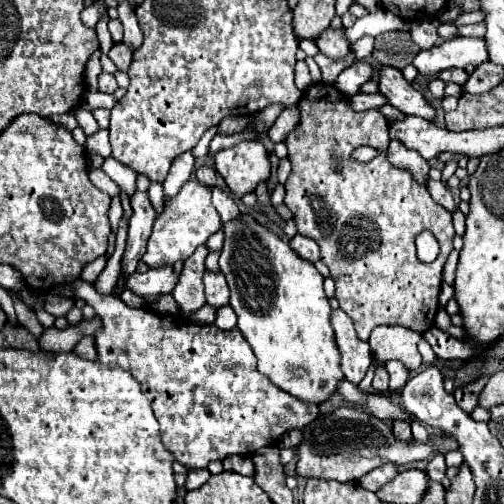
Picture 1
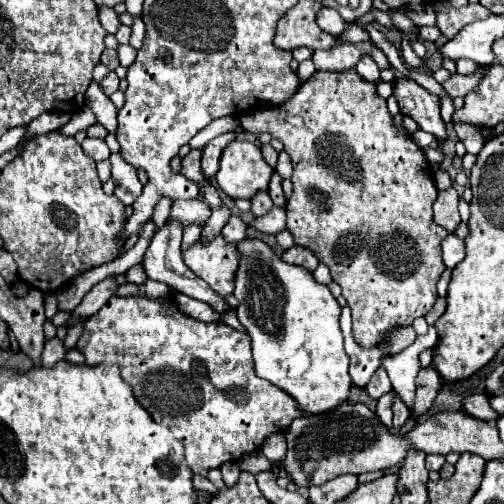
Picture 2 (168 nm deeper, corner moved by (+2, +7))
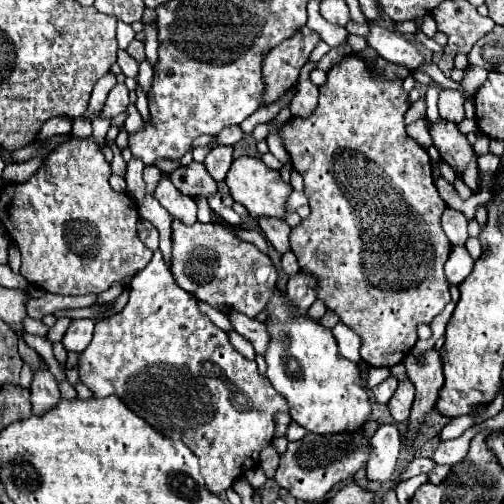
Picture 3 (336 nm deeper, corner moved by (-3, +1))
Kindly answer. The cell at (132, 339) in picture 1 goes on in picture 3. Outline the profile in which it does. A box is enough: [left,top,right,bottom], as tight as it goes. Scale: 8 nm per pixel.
[79,250,289,494]

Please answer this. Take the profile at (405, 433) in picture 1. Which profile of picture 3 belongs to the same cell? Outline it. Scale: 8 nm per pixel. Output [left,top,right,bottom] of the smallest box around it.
[387,362,415,422]

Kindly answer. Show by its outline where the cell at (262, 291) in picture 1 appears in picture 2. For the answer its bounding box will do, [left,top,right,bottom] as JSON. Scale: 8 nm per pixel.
[234,238,352,414]

